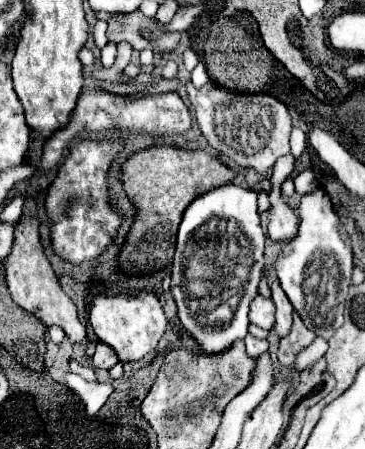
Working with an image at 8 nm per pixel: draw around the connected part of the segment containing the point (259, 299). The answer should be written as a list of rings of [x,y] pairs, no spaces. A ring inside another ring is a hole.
[[[261,294],[255,296],[255,302],[251,304],[251,310],[249,310],[249,320],[265,330],[271,330],[275,324],[275,304],[263,298]]]

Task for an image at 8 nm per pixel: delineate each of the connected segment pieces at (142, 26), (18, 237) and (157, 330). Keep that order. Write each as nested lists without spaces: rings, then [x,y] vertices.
[[[139,10],[131,14],[121,14],[107,22],[109,42],[129,42],[133,50],[153,50],[153,52],[173,52],[179,46],[179,32],[167,32],[155,18],[143,16]]]
[[[21,216],[15,226],[15,238],[11,254],[5,258],[5,282],[9,294],[17,306],[41,318],[45,326],[61,326],[65,334],[77,344],[85,340],[85,326],[77,318],[77,308],[71,298],[63,292],[49,260],[45,258],[39,242],[39,224],[31,216]]]
[[[147,290],[129,292],[129,294],[103,292],[103,294],[95,294],[91,300],[89,324],[95,330],[95,336],[99,338],[99,342],[109,344],[121,362],[127,362],[127,360],[135,362],[157,348],[157,342],[165,332],[167,318],[159,298],[153,292],[147,292]]]

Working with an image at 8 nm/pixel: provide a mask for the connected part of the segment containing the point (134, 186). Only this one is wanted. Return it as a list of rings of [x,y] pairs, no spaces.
[[[151,146],[133,154],[125,162],[125,192],[137,204],[137,218],[119,256],[121,268],[133,274],[149,274],[157,268],[161,270],[171,266],[177,242],[177,226],[185,208],[203,192],[229,184],[237,174],[237,170],[229,168],[207,150]]]

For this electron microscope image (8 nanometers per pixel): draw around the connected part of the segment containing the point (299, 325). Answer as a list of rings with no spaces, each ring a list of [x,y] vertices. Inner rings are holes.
[[[293,312],[293,326],[291,326],[291,332],[281,338],[279,342],[279,352],[277,352],[277,358],[279,358],[279,364],[281,366],[291,366],[295,362],[295,354],[299,354],[303,348],[307,348],[311,342],[315,340],[315,332],[311,332],[299,318],[297,312]]]

